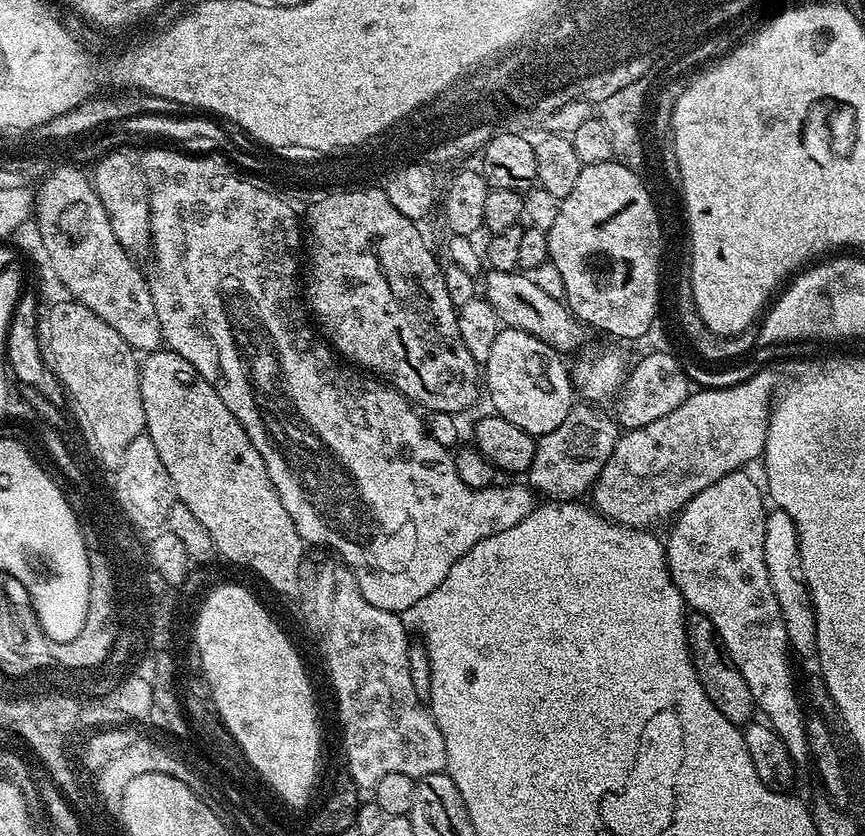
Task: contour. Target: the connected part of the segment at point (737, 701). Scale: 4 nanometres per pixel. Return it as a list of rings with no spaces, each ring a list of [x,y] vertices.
[[[689,611],[684,618],[684,629],[688,639],[688,652],[692,655],[692,665],[698,674],[698,682],[702,682],[702,690],[706,690],[706,698],[722,710],[724,717],[732,724],[743,726],[753,719],[752,712],[757,711],[756,704],[752,701],[750,686],[746,686],[746,678],[738,671],[738,666],[724,649],[720,635],[714,630],[714,622],[706,618],[706,614]]]

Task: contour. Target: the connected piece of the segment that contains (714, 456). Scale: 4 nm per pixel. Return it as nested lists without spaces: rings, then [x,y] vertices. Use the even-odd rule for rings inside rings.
[[[756,370],[748,379],[729,388],[701,387],[688,395],[678,410],[670,410],[666,418],[658,418],[658,422],[650,422],[641,428],[627,429],[618,436],[609,461],[602,467],[590,489],[591,507],[624,528],[648,530],[653,527],[651,524],[659,520],[667,521],[675,517],[686,502],[694,498],[694,494],[706,490],[706,486],[718,482],[718,478],[726,474],[741,471],[748,466],[744,464],[751,460],[759,461],[763,457],[768,413],[777,391],[775,374]]]

